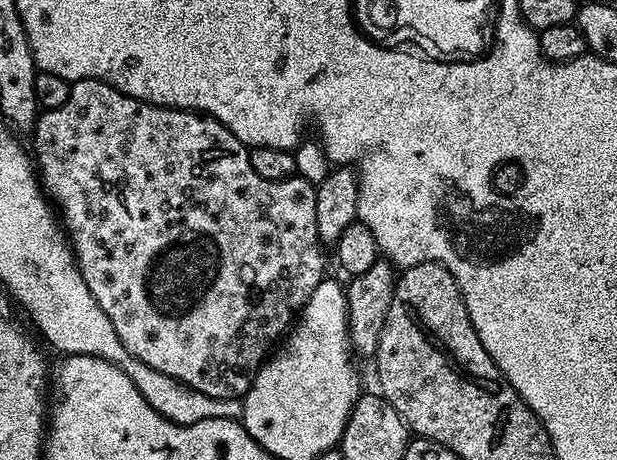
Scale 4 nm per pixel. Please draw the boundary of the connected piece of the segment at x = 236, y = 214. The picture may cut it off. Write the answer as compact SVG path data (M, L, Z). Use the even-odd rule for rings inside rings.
M94 78L72 83L63 108L41 110L37 115L37 125L31 131L32 138L36 173L55 206L57 201L59 214L61 209L60 217L71 243L77 270L87 288L91 288L91 296L95 296L99 308L107 312L107 320L111 320L115 327L115 336L123 340L123 348L127 348L135 360L143 360L147 368L155 368L155 372L163 372L163 376L179 380L190 390L216 398L244 399L261 363L266 361L278 339L290 329L311 292L315 292L321 279L326 277L325 254L321 251L323 243L315 228L316 185L296 176L287 180L263 180L263 176L258 176L255 168L251 168L249 150L222 122L216 122L208 114L196 110L175 110L172 106L141 102Z

